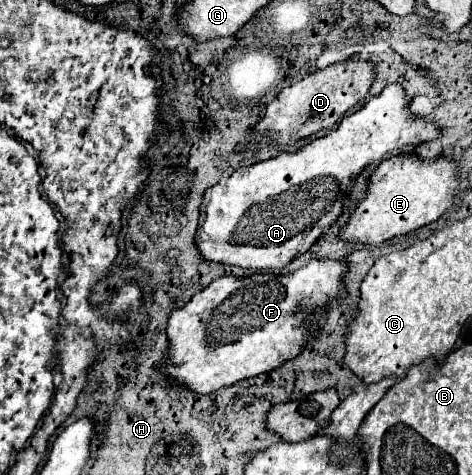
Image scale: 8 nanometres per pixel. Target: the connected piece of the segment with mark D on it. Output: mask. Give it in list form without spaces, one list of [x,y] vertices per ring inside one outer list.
[[[350,58],[346,62],[338,62],[328,68],[316,70],[308,74],[304,80],[284,88],[268,104],[264,118],[258,122],[256,128],[260,132],[270,132],[280,144],[310,136],[322,128],[332,128],[342,116],[346,116],[368,94],[372,80],[374,80],[372,64],[358,58]]]

